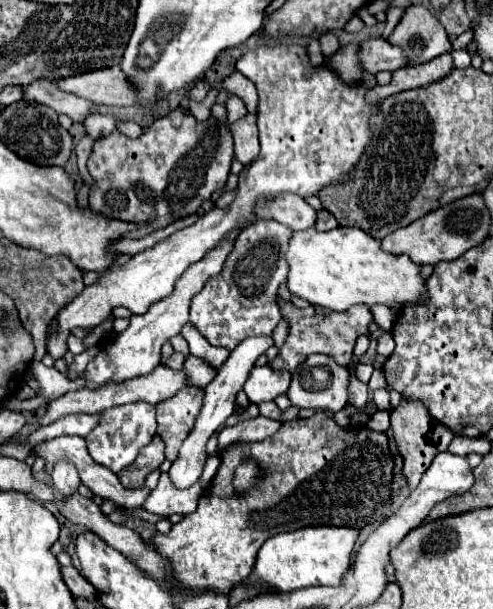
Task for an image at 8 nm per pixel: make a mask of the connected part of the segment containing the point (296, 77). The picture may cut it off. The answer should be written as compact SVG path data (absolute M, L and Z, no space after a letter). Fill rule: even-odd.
M298 44L258 46L256 50L248 50L236 62L236 70L254 82L254 86L258 88L258 96L260 96L258 112L256 112L258 132L260 132L260 156L254 160L254 164L248 166L248 170L244 168L240 172L236 198L226 208L214 206L210 212L206 212L202 218L198 218L196 224L174 232L170 238L166 238L166 240L158 242L156 246L132 256L132 260L126 266L112 270L106 276L102 276L96 284L86 286L82 290L82 294L76 296L74 302L70 302L64 310L60 310L58 334L50 334L48 344L46 344L50 356L62 358L66 354L66 350L68 350L66 336L70 334L68 330L72 330L76 326L80 326L80 328L98 326L100 322L104 322L112 314L114 306L126 306L132 314L144 314L144 312L148 312L148 308L152 304L168 298L168 294L172 294L172 290L174 290L176 280L188 270L188 266L196 264L200 258L204 258L204 254L208 254L210 250L220 246L220 242L224 242L236 228L242 230L242 228L246 228L258 220L256 204L260 200L278 198L282 192L284 194L286 192L298 194L302 198L318 196L318 192L324 186L330 186L332 182L344 184L346 178L356 168L356 162L360 162L360 154L362 154L364 146L368 146L368 142L372 140L370 118L380 114L380 102L368 102L366 100L366 92L370 90L370 86L366 86L364 82L356 82L356 84L342 82L342 78L328 64L314 68L310 64L308 50L304 46L298 46Z

